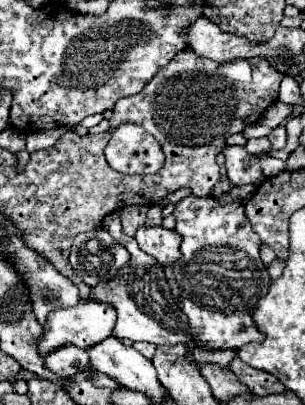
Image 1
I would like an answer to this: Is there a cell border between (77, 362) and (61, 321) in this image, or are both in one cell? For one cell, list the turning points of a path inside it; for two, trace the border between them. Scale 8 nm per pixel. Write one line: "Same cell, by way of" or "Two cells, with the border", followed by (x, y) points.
Two cells, with the border (44, 357), (67, 345), (77, 346), (87, 351)

